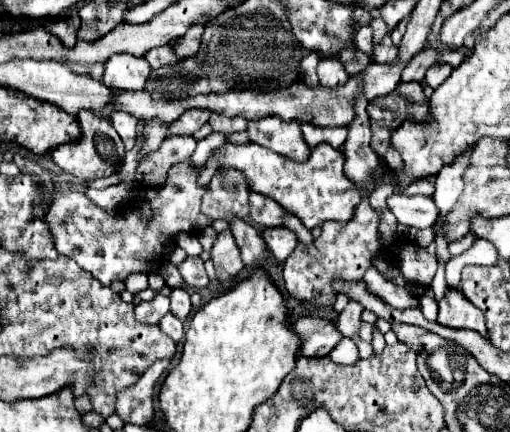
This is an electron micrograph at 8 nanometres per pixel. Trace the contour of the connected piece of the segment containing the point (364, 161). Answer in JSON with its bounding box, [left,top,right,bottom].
[344,100,380,188]

